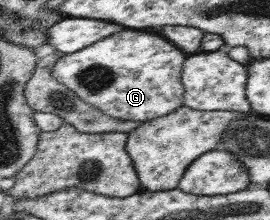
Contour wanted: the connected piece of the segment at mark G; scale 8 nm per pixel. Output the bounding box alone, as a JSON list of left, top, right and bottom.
[53,29,186,122]

